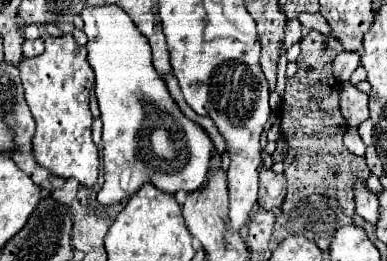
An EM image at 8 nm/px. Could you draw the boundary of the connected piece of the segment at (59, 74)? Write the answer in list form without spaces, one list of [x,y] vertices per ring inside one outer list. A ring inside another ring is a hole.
[[[73,34],[47,36],[45,52],[37,58],[23,58],[19,62],[25,100],[35,118],[37,130],[33,136],[33,156],[51,174],[61,178],[75,178],[83,186],[95,186],[99,176],[99,154],[91,140],[89,94],[95,84],[91,66],[87,64],[85,46],[73,40]]]

